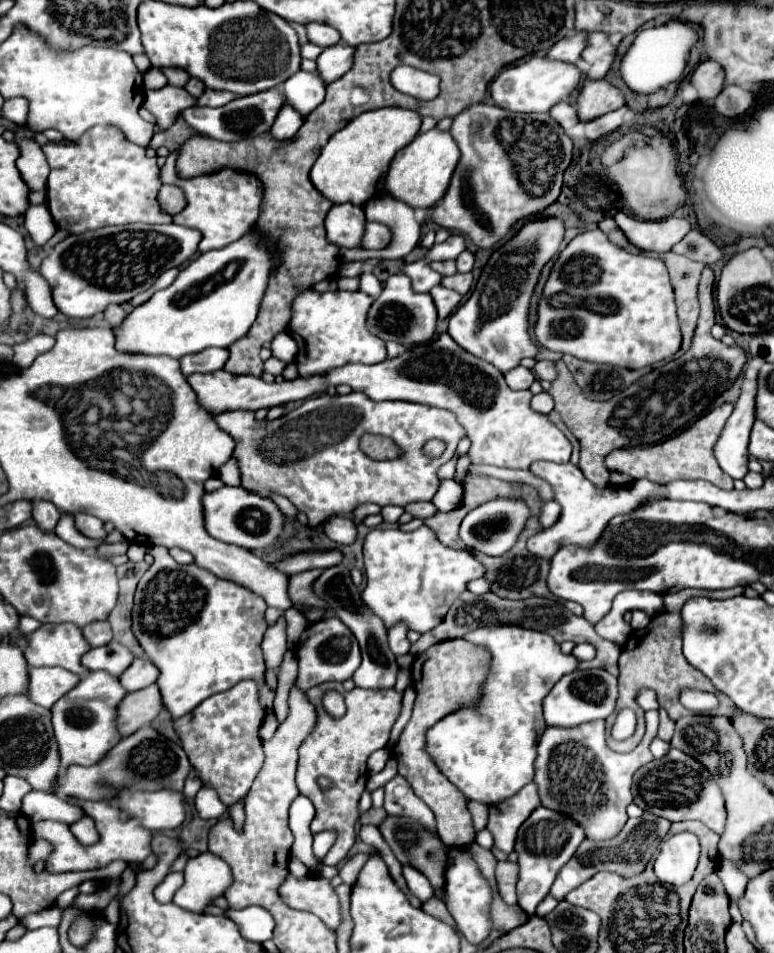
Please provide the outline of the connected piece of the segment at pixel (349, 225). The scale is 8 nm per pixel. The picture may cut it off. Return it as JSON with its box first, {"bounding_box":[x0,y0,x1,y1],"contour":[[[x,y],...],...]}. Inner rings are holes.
{"bounding_box":[324,204,366,248],"contour":[[[352,204],[332,206],[324,220],[326,238],[336,246],[356,248],[360,246],[360,234],[364,234],[364,224],[366,218],[360,206],[352,206]]]}

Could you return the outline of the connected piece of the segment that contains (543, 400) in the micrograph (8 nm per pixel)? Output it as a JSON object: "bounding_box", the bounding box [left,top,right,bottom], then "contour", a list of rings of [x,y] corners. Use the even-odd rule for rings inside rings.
{"bounding_box":[532,392,554,414],"contour":[[[540,392],[538,396],[532,398],[532,410],[540,412],[540,414],[550,414],[554,408],[554,400],[548,392]]]}

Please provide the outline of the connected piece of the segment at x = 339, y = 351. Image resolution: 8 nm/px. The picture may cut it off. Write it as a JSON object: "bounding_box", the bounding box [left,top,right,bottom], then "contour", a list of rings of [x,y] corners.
{"bounding_box":[288,288,386,378],"contour":[[[304,288],[296,292],[292,302],[292,318],[288,324],[288,334],[298,344],[298,354],[294,358],[300,378],[322,376],[334,368],[360,362],[378,364],[386,358],[386,346],[380,338],[368,334],[364,318],[368,306],[374,300],[364,292],[316,292],[314,288]]]}

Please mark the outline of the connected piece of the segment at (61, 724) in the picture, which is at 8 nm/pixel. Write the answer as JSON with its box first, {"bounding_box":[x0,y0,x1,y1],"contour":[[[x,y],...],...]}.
{"bounding_box":[52,672,126,766],"contour":[[[88,672],[78,682],[78,686],[74,686],[52,706],[52,724],[62,754],[60,756],[62,766],[96,764],[112,746],[116,746],[114,740],[118,742],[120,734],[116,730],[114,718],[116,718],[116,706],[124,696],[126,690],[122,690],[118,678],[112,678],[110,674],[104,672]]]}

